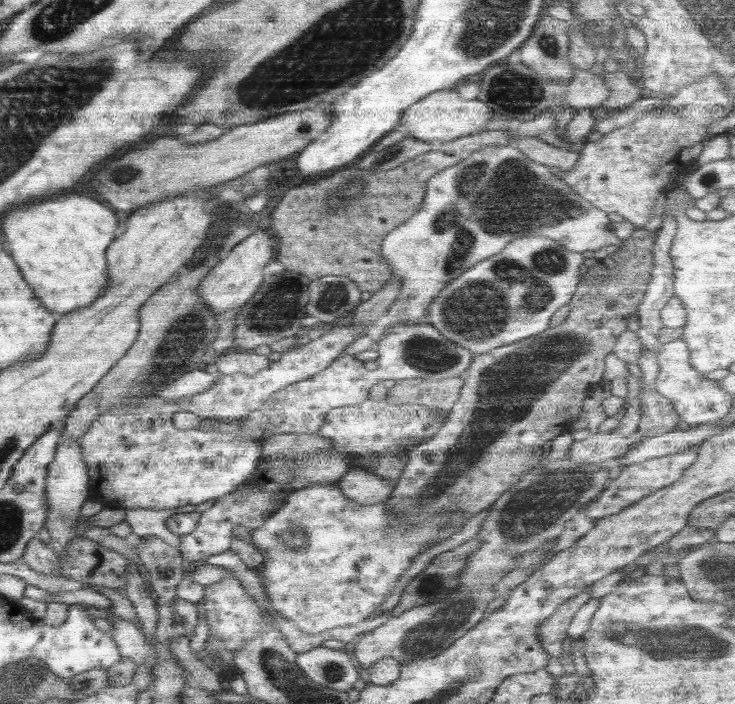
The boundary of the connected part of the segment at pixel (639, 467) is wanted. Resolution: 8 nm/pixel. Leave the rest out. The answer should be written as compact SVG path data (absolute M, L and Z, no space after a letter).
M690 448L678 454L651 458L625 466L621 469L619 477L612 480L609 486L596 497L596 500L593 500L582 511L585 512L587 517L593 518L595 522L605 516L615 515L620 512L620 509L634 504L638 499L649 495L652 491L656 492L658 489L664 488L666 485L678 480L684 474L684 471L696 460L697 456L697 449Z

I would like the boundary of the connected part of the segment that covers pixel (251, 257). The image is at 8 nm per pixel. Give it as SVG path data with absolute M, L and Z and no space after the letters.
M254 228L252 234L231 248L228 256L208 271L198 285L197 293L216 316L224 310L240 308L257 291L264 280L262 270L274 259L276 246L275 238L267 230Z

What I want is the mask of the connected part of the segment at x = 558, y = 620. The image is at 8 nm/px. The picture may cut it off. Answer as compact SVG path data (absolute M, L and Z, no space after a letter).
M588 587L586 591L568 599L566 603L556 609L556 613L550 619L546 619L544 623L539 624L537 635L551 660L559 659L563 655L563 642L568 642L570 638L566 630L568 630L568 626L577 611L592 598L589 593L590 589L591 587Z

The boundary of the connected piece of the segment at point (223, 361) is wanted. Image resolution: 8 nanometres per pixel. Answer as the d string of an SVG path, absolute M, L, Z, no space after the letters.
M234 352L234 354L224 354L222 358L216 360L216 374L245 374L252 376L260 370L270 366L270 360L266 356L254 354L254 352Z

